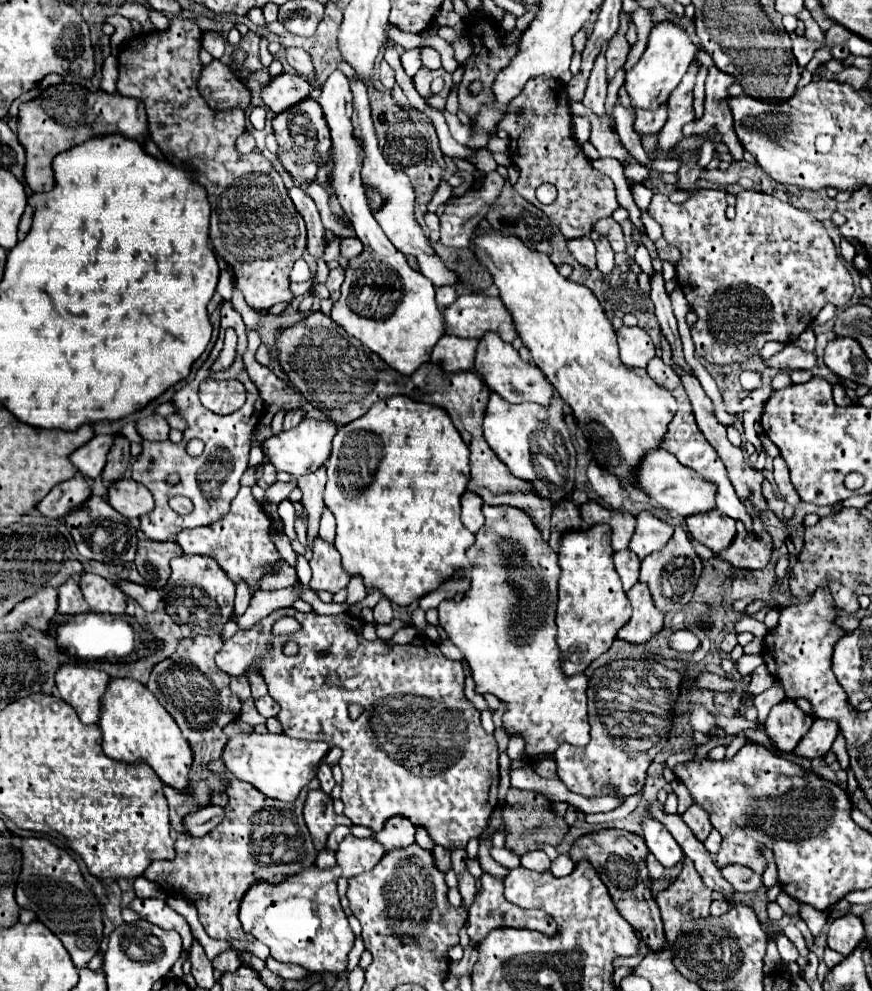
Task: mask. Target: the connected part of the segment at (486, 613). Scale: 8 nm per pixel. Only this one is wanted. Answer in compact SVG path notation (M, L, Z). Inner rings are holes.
M483 505L485 525L478 531L475 545L469 551L469 559L473 561L473 569L467 573L471 581L469 593L461 599L461 603L455 601L443 601L439 605L439 623L449 633L449 639L463 651L475 679L475 693L485 695L491 693L499 697L499 701L507 703L505 715L503 715L503 727L507 735L519 733L525 739L525 757L527 759L543 759L543 757L555 757L555 751L561 743L585 747L589 743L589 721L587 721L587 675L579 673L573 677L567 677L561 671L561 651L555 643L555 605L557 605L557 579L559 579L559 565L557 555L551 553L553 549L549 543L541 539L541 533L525 515L525 511L517 507L491 507ZM521 555L535 571L535 577L543 585L543 591L549 597L547 605L523 605L523 587L515 585L509 573L509 557Z

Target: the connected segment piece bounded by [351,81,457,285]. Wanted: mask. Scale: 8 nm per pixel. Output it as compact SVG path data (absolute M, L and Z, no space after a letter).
M353 81L351 83L351 91L355 95L353 99L353 125L355 125L355 137L363 143L365 147L365 161L363 161L363 183L373 187L375 191L379 191L385 197L385 203L381 209L377 209L373 215L377 219L377 223L381 225L381 229L385 231L387 239L395 245L395 249L399 249L403 255L413 255L421 267L421 273L431 279L435 285L453 285L457 281L457 275L451 273L443 261L437 257L437 253L433 251L433 247L429 245L423 229L419 227L419 223L413 217L413 201L415 201L415 191L411 187L409 177L403 171L393 169L381 155L379 147L377 147L377 137L375 137L375 129L373 129L373 121L371 121L371 107L369 107L369 99L367 99L367 85L361 81Z

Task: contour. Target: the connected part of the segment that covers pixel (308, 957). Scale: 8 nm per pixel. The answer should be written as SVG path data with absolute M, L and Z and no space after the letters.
M309 867L309 869L303 869L299 875L285 879L279 885L255 883L241 901L239 919L241 919L243 931L251 933L255 939L265 943L271 949L271 957L281 963L301 965L311 973L333 973L333 975L345 973L347 971L347 953L353 947L355 935L353 935L347 915L339 903L337 877L339 877L339 873L335 869L323 871L319 867Z

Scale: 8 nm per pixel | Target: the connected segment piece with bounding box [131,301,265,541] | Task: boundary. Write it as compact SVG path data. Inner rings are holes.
M229 301L223 303L221 307L221 331L219 331L219 339L209 355L209 359L203 363L203 367L197 371L197 377L187 383L181 391L175 393L173 403L179 409L179 415L189 423L189 429L183 433L183 441L181 443L171 443L171 441L159 441L159 443L143 443L143 453L137 457L137 461L131 465L131 479L137 483L143 483L153 499L155 499L155 509L150 513L143 515L141 521L141 531L153 539L153 541L175 541L177 533L181 533L183 529L191 529L191 527L201 527L201 525L211 525L217 519L217 509L219 509L219 519L225 517L225 513L229 511L229 505L233 501L233 497L239 491L239 479L243 475L243 471L247 469L247 461L249 461L249 449L251 449L251 435L253 429L257 427L257 423L261 421L263 413L265 413L265 405L257 393L257 387L253 385L253 381L249 379L245 367L243 367L243 353L247 349L247 331L245 331L245 323L239 315L239 311L233 309L233 305ZM227 329L235 329L237 331L237 359L231 363L229 369L225 371L217 371L211 373L211 365L213 361L219 357L221 349L223 349L223 335ZM207 377L213 379L237 379L245 385L247 389L247 401L241 409L237 409L231 415L215 415L213 411L205 409L199 401L197 389L199 383ZM189 439L201 439L205 441L205 451L201 457L189 457L185 451L185 445ZM169 473L177 473L181 477L179 485L167 485L165 477ZM173 495L187 495L193 501L194 509L187 515L179 515L175 511L171 511L171 507L167 505L169 497Z

